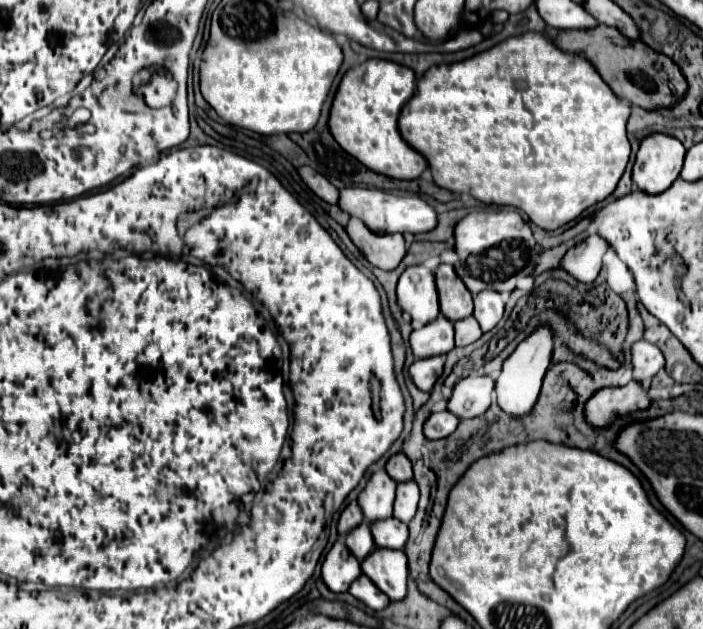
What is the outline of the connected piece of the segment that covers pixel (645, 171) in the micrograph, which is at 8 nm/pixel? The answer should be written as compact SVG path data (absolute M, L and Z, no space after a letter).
M650 134L640 142L632 178L644 192L656 194L670 188L678 178L686 148L682 142L668 134Z

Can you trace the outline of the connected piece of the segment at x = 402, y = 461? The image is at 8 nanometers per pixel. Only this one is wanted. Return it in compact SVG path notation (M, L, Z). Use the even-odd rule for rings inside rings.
M402 452L390 456L390 460L386 462L386 470L396 482L404 482L404 480L412 478L412 464L410 464L408 456L404 456Z

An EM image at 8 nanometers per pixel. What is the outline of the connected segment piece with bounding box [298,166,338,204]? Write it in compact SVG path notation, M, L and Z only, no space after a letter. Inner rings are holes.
M302 166L298 168L300 178L306 182L306 186L324 202L328 204L336 204L338 202L338 188L334 188L322 174L318 174L314 168L310 166Z

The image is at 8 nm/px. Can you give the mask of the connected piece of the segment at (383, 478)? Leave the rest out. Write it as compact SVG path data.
M376 470L370 476L370 480L366 482L366 488L358 496L366 522L392 516L394 492L396 492L396 482L390 480L386 470Z

